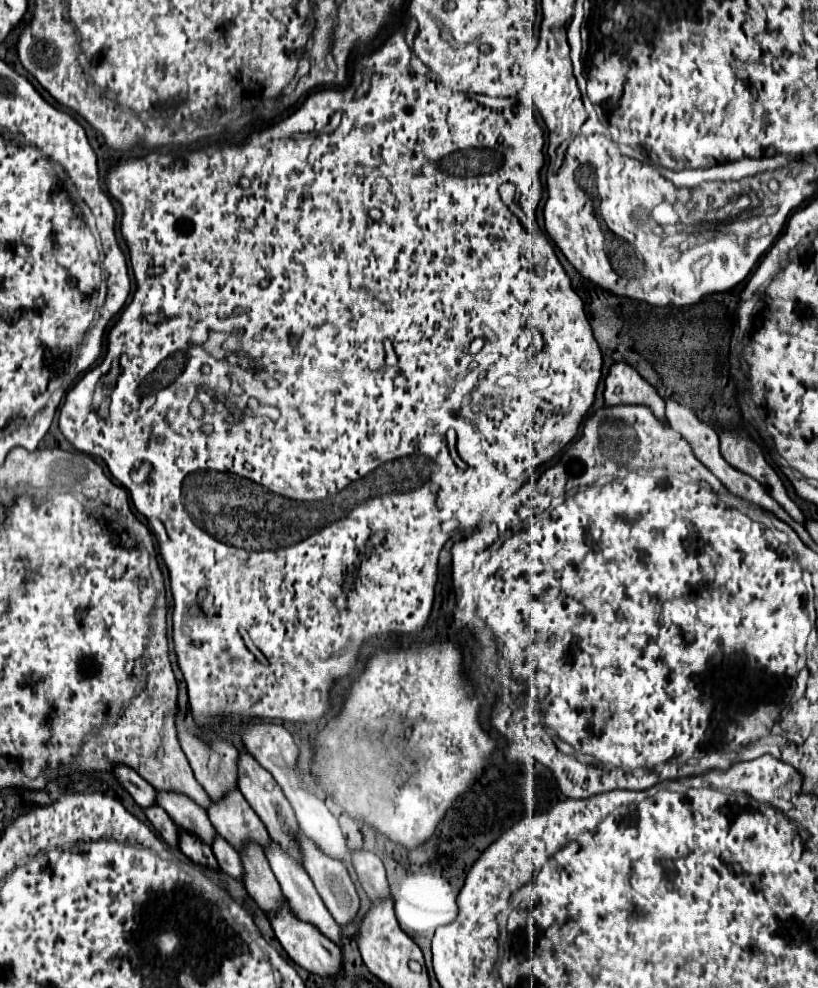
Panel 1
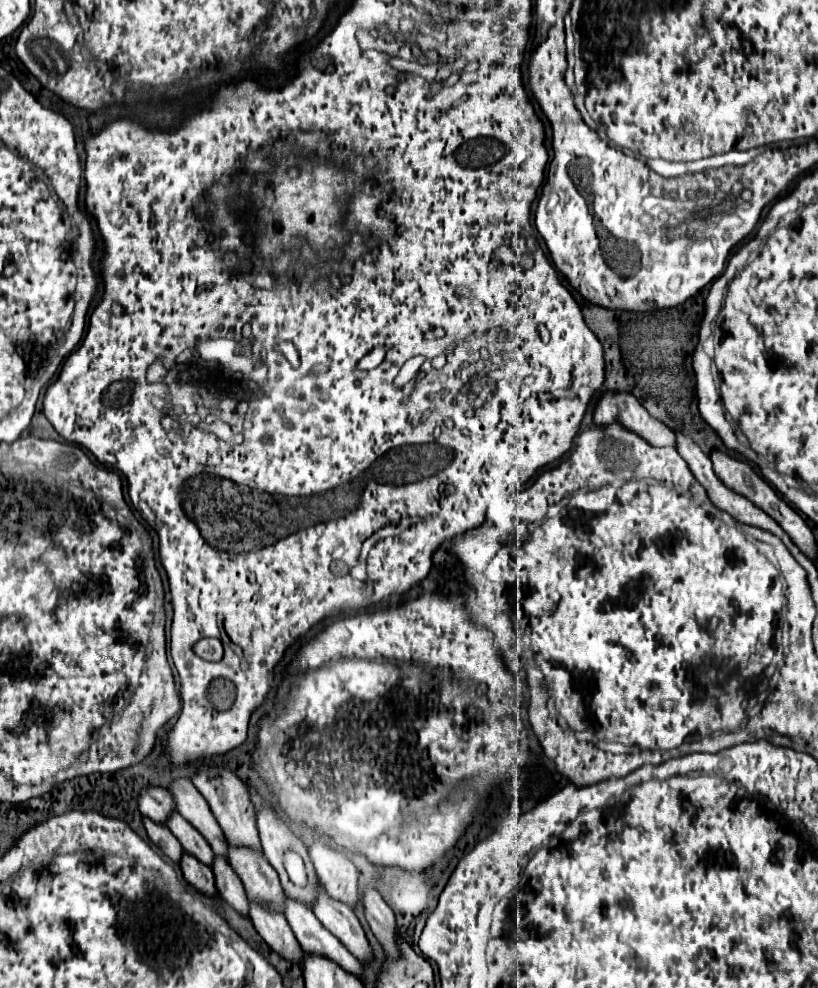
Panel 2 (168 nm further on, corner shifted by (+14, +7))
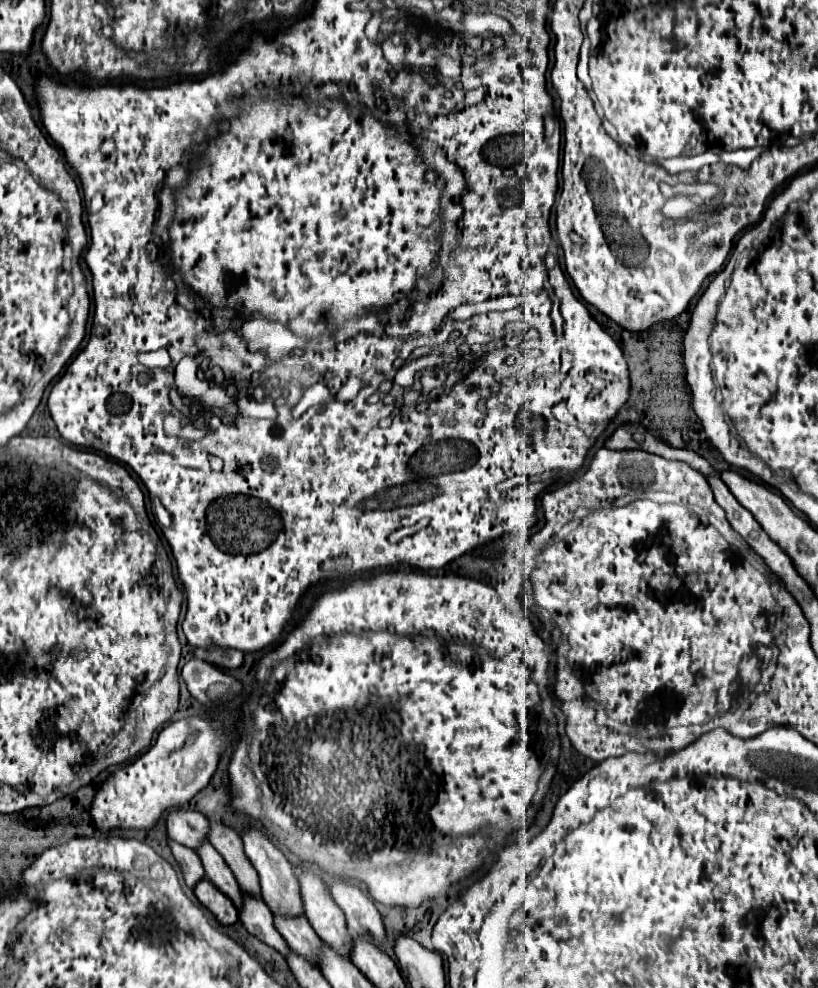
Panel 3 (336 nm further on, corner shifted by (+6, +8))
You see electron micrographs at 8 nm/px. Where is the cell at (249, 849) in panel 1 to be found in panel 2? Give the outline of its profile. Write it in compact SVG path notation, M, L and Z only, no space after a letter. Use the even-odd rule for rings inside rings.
M250 902L250 918L256 932L274 952L278 952L284 960L300 966L300 956L304 956L304 952L296 936L292 934L288 922L284 920L284 914L270 912L268 908L256 902Z

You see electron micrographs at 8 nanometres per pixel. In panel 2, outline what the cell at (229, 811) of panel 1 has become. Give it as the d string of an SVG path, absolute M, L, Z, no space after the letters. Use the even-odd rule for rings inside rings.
M228 846L228 858L230 866L240 876L246 894L252 896L252 900L264 900L264 904L272 904L276 912L284 914L284 908L280 908L280 896L284 896L284 890L276 870L268 864L264 854L250 848Z

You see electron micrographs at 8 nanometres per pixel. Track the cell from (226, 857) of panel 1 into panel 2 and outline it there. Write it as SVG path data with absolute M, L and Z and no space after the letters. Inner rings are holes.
M216 856L212 870L216 876L216 888L218 888L220 896L226 900L226 904L236 908L236 912L240 912L244 918L250 918L248 916L248 898L246 898L242 880L236 876L232 866L222 856Z

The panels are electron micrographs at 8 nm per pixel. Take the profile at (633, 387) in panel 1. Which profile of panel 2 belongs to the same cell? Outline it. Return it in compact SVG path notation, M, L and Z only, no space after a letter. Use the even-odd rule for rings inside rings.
M604 392L594 412L594 424L608 426L612 422L622 424L630 432L636 432L640 438L644 438L652 446L676 448L676 434L668 426L664 426L660 420L654 420L648 414L648 410L644 410L642 404L632 394Z

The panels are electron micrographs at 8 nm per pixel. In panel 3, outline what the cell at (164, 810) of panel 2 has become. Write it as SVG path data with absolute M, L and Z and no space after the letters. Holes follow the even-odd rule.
M176 807L176 809L170 809L166 815L166 829L170 839L196 849L200 841L206 839L208 819L200 811Z

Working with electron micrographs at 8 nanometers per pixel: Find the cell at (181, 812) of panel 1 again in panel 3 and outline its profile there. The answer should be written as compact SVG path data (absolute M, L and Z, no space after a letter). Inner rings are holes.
M200 843L198 849L196 849L198 857L202 859L202 865L204 865L204 871L206 871L206 877L222 891L226 893L236 907L240 907L240 885L234 877L234 873L230 871L230 867L226 865L226 861L222 859L222 855L208 843Z

